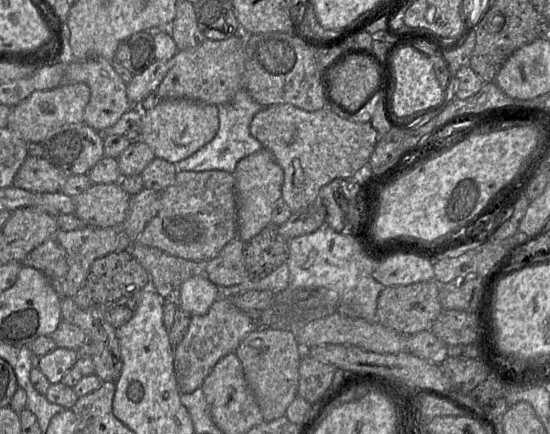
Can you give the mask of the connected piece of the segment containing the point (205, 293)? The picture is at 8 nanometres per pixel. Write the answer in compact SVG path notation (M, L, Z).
M193 276L183 282L171 298L191 316L204 315L218 299L218 286L206 276Z

